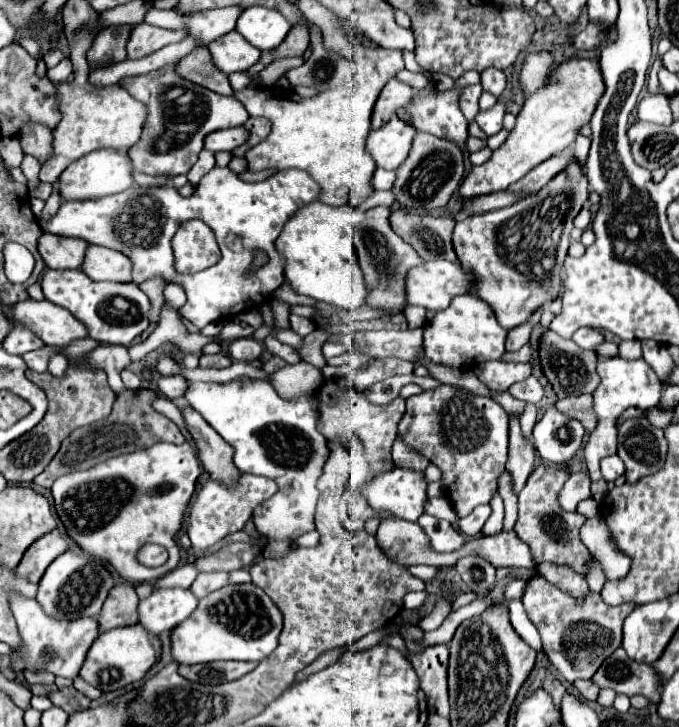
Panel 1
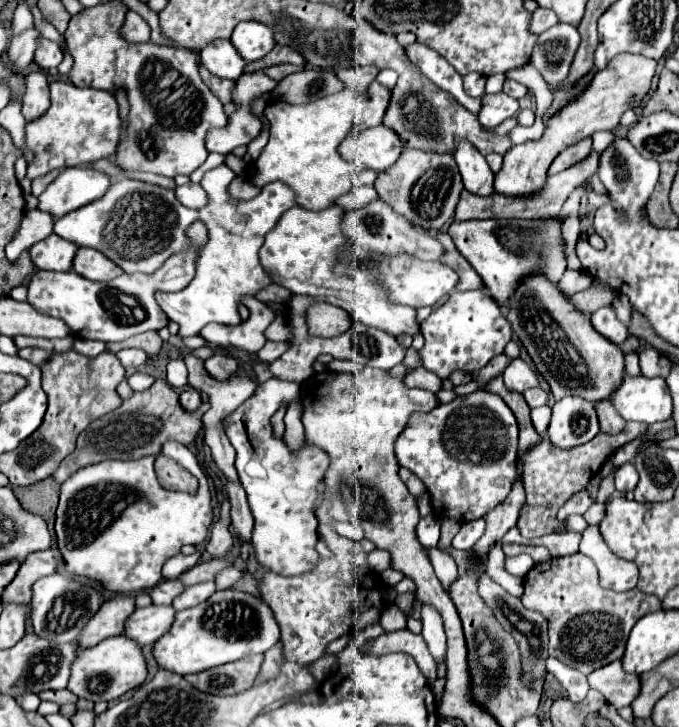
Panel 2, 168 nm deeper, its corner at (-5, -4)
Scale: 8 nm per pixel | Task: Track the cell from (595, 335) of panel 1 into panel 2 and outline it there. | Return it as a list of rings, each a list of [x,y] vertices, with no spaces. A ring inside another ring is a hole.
[[[612,306],[596,310],[590,324],[594,330],[598,330],[598,334],[606,336],[606,340],[612,340],[612,344],[622,344],[628,338],[628,328],[618,322]]]

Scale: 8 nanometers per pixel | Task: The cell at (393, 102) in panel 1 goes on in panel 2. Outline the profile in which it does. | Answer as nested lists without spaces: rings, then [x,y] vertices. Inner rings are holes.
[[[372,82],[368,88],[368,104],[366,104],[362,126],[364,128],[380,126],[388,106],[390,106],[390,88],[386,88],[378,82]]]

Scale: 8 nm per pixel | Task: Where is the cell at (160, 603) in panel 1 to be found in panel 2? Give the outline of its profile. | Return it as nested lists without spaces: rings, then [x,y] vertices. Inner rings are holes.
[[[152,604],[148,608],[136,608],[126,622],[124,634],[142,646],[154,644],[170,630],[170,624],[174,624],[174,616],[174,606]]]

